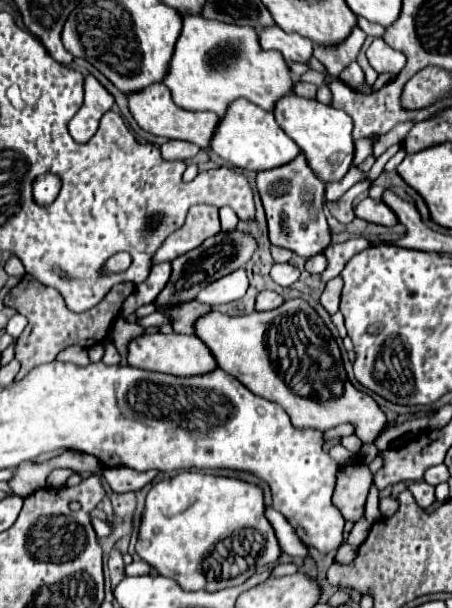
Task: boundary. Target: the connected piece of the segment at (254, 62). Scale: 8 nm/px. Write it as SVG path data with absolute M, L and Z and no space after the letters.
M200 16L184 18L184 28L176 42L170 74L164 78L164 84L170 88L172 98L180 108L194 112L210 110L218 116L224 116L228 106L238 98L246 98L272 112L276 102L288 96L294 88L286 60L274 50L262 50L254 28Z

